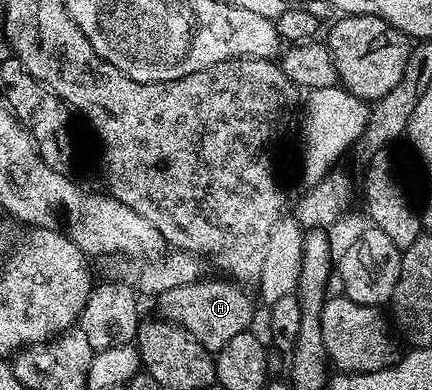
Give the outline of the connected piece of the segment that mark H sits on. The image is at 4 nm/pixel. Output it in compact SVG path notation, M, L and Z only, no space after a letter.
M204 277L189 285L177 285L177 289L165 289L165 293L157 297L158 314L172 323L187 327L189 333L193 333L193 337L197 337L197 341L201 341L201 345L212 353L229 345L237 333L248 330L255 315L255 307L247 296L248 288L226 277L218 278Z

